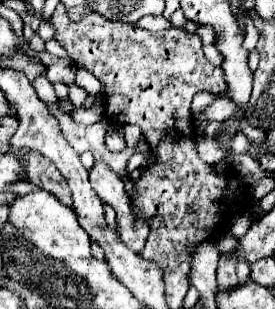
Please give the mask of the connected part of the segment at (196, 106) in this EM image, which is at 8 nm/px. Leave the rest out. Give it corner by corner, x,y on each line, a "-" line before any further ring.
200,92
194,96
191,104
191,110
194,112
200,112
209,106
215,100
215,98
216,96
209,92

